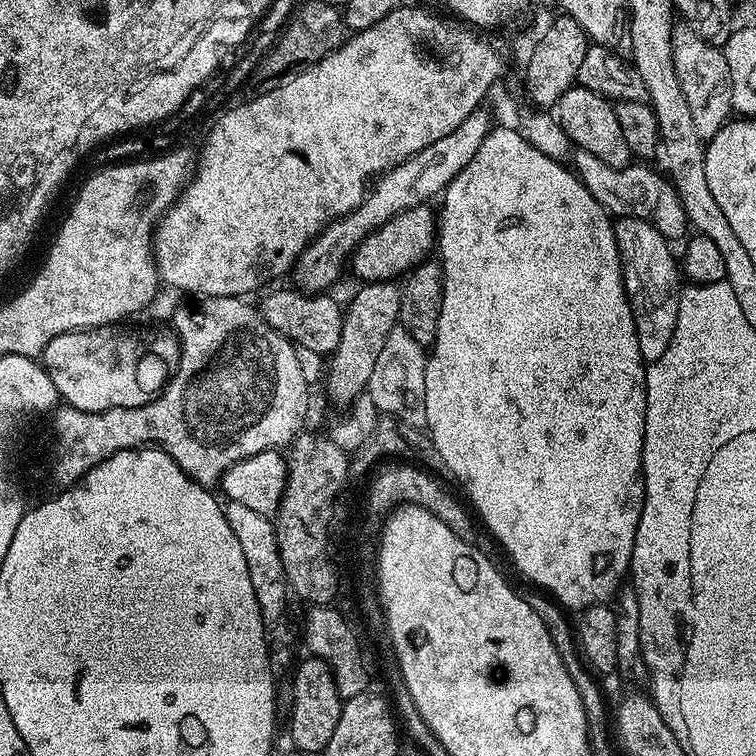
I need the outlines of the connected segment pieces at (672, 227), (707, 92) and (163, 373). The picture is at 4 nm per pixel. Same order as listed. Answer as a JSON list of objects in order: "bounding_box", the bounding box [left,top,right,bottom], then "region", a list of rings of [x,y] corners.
[{"bounding_box":[570,148,689,242],"region":[[[576,148],[571,153],[570,160],[573,160],[571,163],[574,165],[574,171],[586,186],[586,190],[590,190],[590,194],[594,194],[597,202],[607,208],[613,217],[642,218],[642,222],[650,222],[654,230],[658,230],[672,242],[676,242],[679,236],[684,238],[689,235],[688,215],[678,198],[676,187],[665,175],[648,168],[652,166],[645,166],[640,162],[633,162],[626,168],[606,166],[606,162],[594,158],[594,154],[586,154],[586,150],[581,148]]]},{"bounding_box":[672,22,734,141],"region":[[[680,22],[672,29],[672,58],[674,60],[674,74],[678,76],[678,86],[682,86],[682,95],[686,98],[690,109],[690,119],[694,121],[694,131],[698,134],[698,138],[702,141],[709,141],[714,138],[714,134],[718,134],[718,130],[722,130],[722,126],[727,124],[730,117],[733,115],[734,109],[732,106],[732,83],[730,82],[730,66],[726,62],[723,51],[715,48],[710,42],[706,42],[702,38],[698,38],[698,34],[691,28],[690,25]]]},{"bounding_box":[42,326,180,412],"region":[[[124,326],[58,334],[42,353],[44,369],[50,382],[54,382],[57,397],[67,407],[87,412],[150,403],[164,391],[179,360],[180,341],[171,331],[155,332],[148,328],[145,332],[127,332]]]}]

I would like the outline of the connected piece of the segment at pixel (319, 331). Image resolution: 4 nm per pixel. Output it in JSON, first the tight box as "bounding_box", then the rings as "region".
{"bounding_box":[258,288,344,354],"region":[[[289,288],[270,293],[261,304],[258,304],[261,318],[305,353],[306,351],[325,352],[325,354],[335,352],[342,338],[344,321],[342,304],[339,304],[334,297],[328,296],[332,294],[309,294],[303,290]]]}

